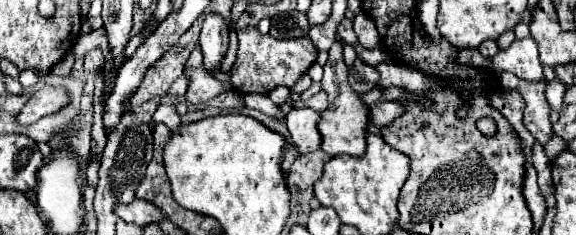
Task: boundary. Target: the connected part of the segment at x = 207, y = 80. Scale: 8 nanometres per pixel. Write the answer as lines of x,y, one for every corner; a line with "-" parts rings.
196,47
192,53
190,53
190,59
186,61
186,69
184,73
188,75
190,79
190,87
186,91
186,101
188,103
204,103
224,91
229,91
229,83
216,81
204,67
204,59
202,59
202,49

